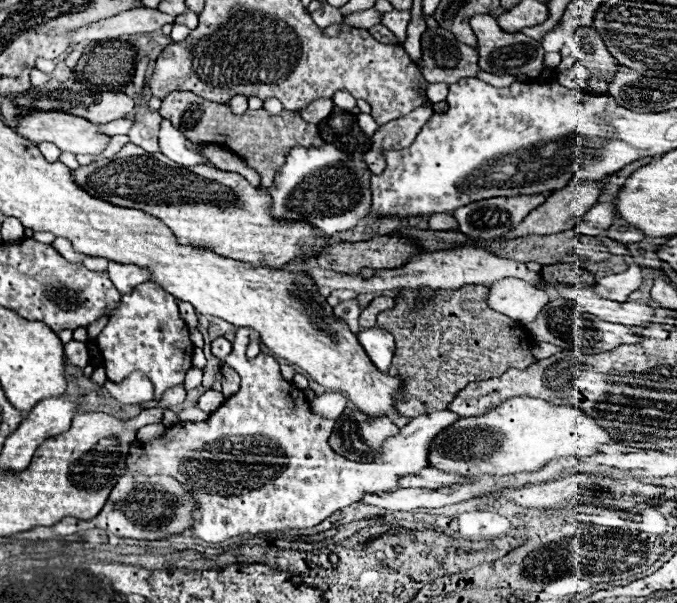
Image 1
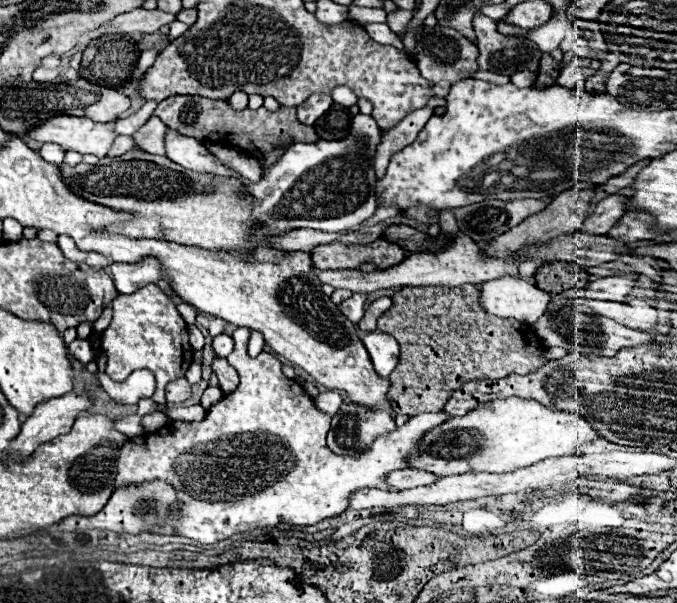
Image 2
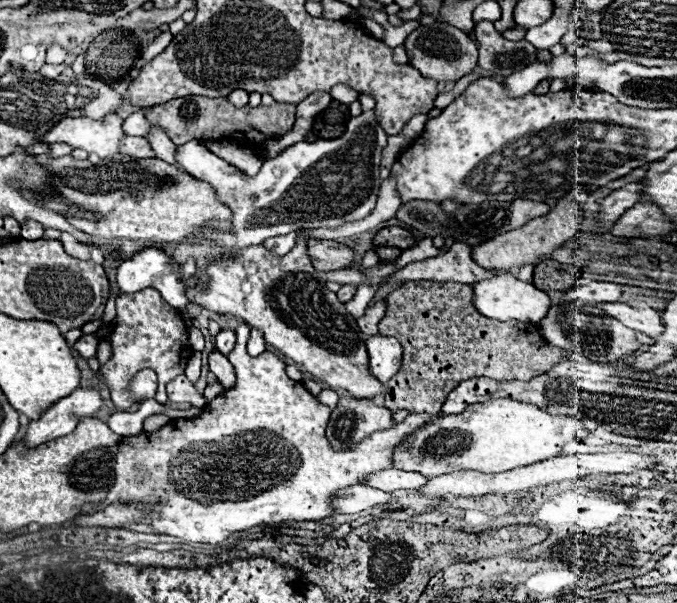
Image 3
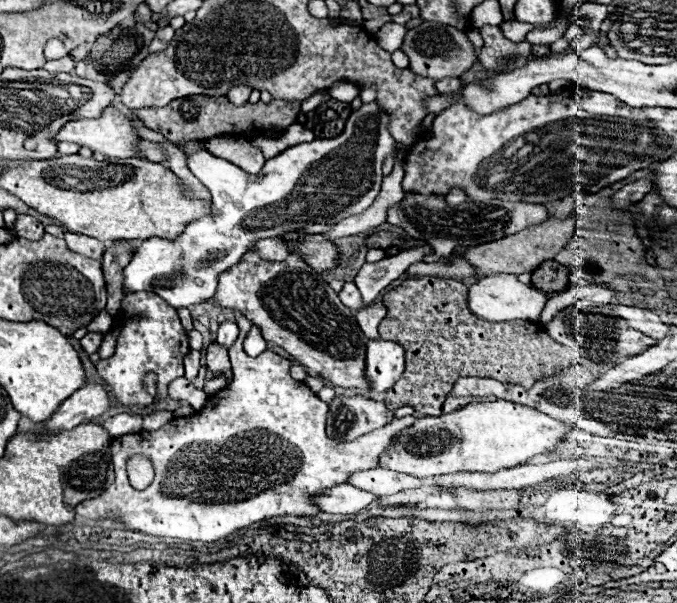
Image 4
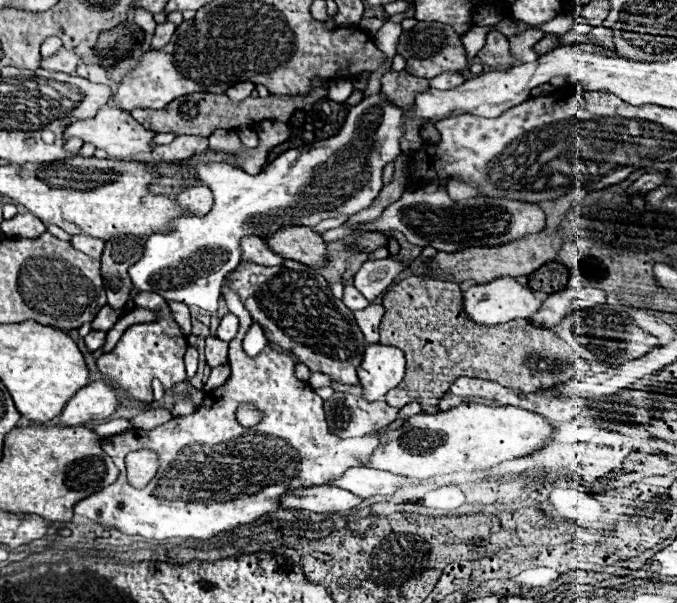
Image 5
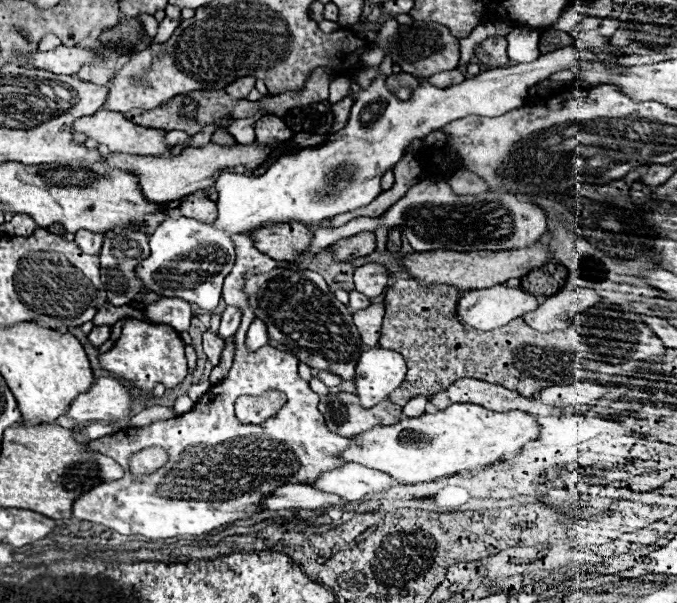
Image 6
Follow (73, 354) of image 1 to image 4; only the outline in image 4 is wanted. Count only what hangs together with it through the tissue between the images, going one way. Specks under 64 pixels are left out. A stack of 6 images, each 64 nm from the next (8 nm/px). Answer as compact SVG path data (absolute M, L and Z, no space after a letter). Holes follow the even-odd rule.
M88 332L88 334L80 340L80 346L84 348L86 354L94 354L94 352L98 352L100 342L102 342L102 334L98 334L98 332Z

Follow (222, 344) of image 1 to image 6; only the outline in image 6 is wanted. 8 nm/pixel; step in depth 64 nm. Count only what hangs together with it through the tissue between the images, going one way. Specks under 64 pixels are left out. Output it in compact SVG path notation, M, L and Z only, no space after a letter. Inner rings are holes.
M228 306L228 308L224 310L224 314L222 314L222 322L220 322L218 336L222 336L224 340L226 340L226 338L232 338L232 336L236 334L236 330L238 330L240 316L242 316L242 314L240 314L240 310L236 310L236 308Z

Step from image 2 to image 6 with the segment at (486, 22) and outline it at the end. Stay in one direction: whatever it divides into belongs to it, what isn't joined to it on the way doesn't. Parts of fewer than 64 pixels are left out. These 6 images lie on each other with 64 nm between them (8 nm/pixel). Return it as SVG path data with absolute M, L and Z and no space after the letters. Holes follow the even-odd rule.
M488 36L478 48L476 58L482 64L488 66L506 66L508 54L506 54L506 38L504 36Z

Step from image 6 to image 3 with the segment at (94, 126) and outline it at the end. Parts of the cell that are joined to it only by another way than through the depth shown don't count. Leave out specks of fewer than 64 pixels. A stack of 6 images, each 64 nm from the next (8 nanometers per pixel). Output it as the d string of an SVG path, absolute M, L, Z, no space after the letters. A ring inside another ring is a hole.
M110 114L100 122L92 118L64 118L44 134L42 142L64 142L88 154L112 158L118 154L118 142L124 138L122 122L118 114Z

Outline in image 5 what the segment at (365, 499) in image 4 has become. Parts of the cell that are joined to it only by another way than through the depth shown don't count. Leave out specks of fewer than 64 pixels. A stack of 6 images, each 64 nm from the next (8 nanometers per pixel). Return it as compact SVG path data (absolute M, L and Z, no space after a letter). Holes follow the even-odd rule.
M322 486L322 488L300 488L298 492L286 494L282 498L284 508L302 508L310 512L342 512L358 508L364 498L354 496L338 486Z

